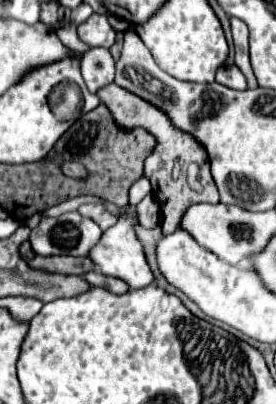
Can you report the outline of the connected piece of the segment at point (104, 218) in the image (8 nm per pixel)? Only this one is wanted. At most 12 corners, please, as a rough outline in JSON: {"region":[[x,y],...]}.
{"region":[[83,204],[77,212],[107,230],[117,222],[99,204]]}

